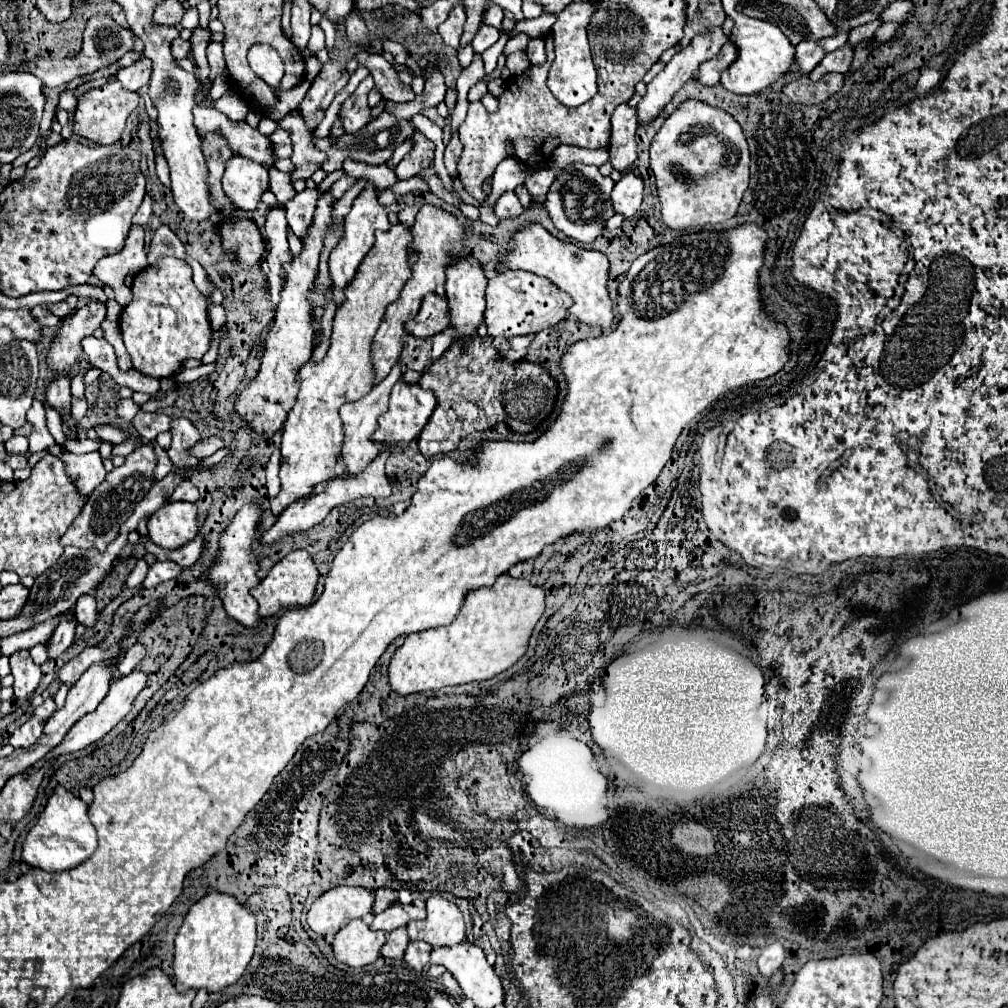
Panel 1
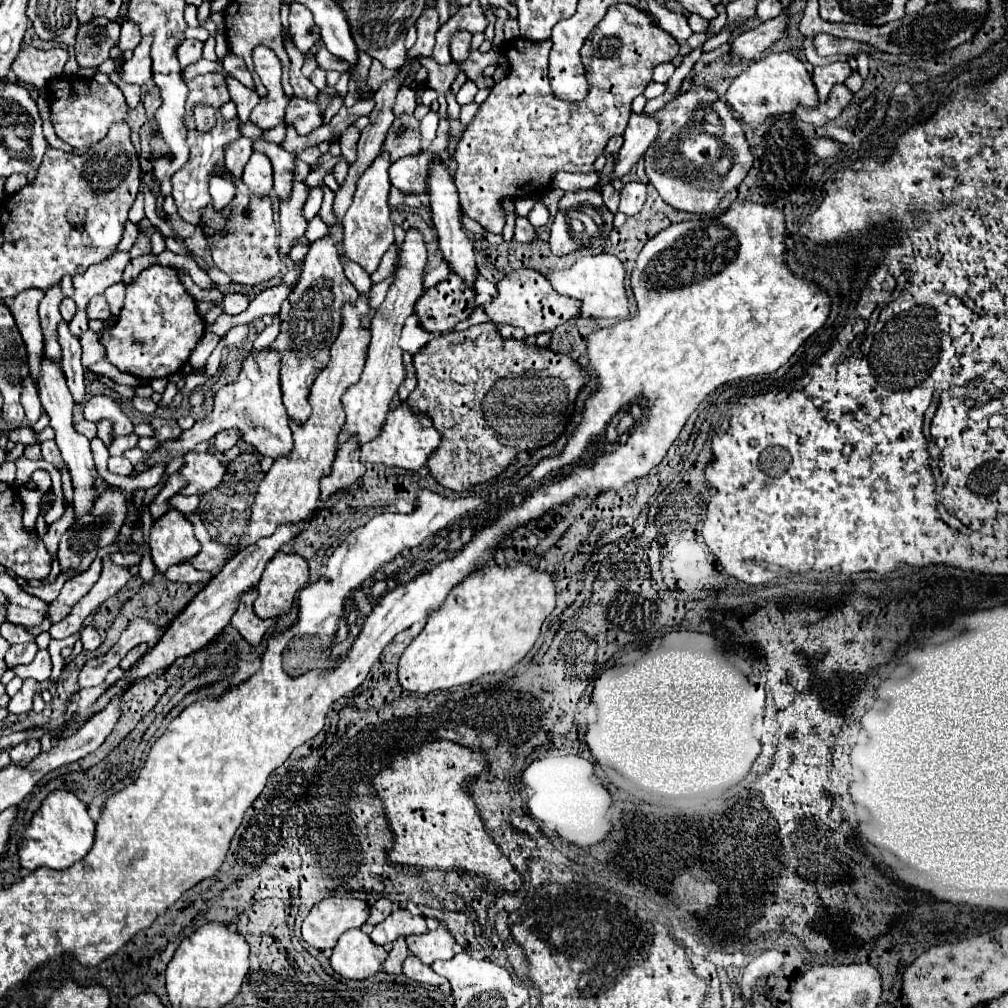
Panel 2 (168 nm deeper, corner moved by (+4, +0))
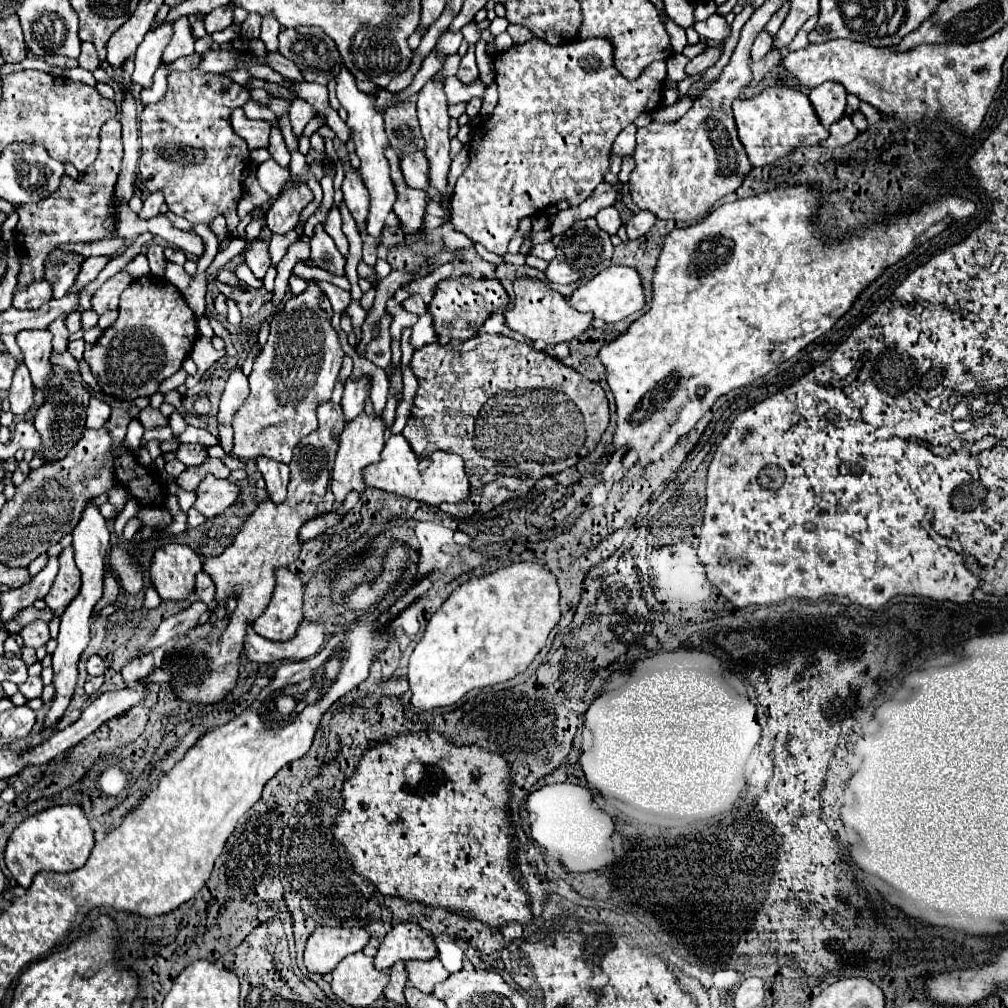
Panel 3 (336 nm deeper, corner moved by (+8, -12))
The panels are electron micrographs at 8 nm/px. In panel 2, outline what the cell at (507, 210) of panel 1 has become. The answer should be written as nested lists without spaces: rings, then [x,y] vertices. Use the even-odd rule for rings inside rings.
[[[525,216],[515,218],[515,240],[517,242],[529,242],[535,238],[535,228]]]

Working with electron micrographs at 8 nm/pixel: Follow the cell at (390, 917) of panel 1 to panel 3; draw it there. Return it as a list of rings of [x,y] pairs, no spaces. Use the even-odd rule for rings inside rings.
[[[393,924],[377,950],[375,968],[389,970],[399,960],[407,962],[431,958],[437,958],[437,946],[429,932],[417,924]]]

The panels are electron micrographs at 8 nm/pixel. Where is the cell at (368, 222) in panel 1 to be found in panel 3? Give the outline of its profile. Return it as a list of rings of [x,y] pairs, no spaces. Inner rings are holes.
[[[343,68],[341,74],[337,76],[337,98],[339,98],[341,106],[349,112],[347,126],[353,128],[353,144],[355,144],[357,156],[361,158],[359,170],[361,170],[361,176],[365,180],[369,196],[371,196],[371,208],[369,208],[369,218],[367,218],[367,234],[373,236],[375,240],[381,240],[385,216],[391,212],[395,198],[397,198],[395,186],[393,186],[391,174],[389,174],[389,162],[383,154],[385,146],[387,146],[387,134],[383,130],[383,116],[373,110],[373,98],[355,86],[355,78],[353,78],[353,74],[349,74],[347,68]]]

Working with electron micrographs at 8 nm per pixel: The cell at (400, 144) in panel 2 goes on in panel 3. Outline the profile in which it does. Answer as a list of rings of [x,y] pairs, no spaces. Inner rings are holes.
[[[425,154],[401,156],[401,170],[403,170],[405,182],[411,188],[425,190],[431,200],[439,202],[439,194],[435,194],[435,190],[431,190],[431,182],[427,182],[427,158],[425,158]]]

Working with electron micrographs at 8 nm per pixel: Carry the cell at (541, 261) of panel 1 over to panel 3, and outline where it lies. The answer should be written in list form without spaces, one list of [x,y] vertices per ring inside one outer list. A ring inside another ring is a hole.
[[[615,264],[615,266],[609,266],[603,272],[599,272],[593,280],[583,284],[581,288],[577,288],[573,292],[573,296],[567,298],[567,302],[571,306],[575,306],[575,310],[579,310],[579,312],[593,312],[595,318],[599,318],[599,320],[619,322],[619,320],[635,314],[637,310],[643,310],[645,292],[643,292],[643,284],[641,284],[641,278],[635,268]]]

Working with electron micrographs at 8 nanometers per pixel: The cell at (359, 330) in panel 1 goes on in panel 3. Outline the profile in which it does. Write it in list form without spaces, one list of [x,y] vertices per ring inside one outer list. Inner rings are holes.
[[[325,402],[317,408],[317,418],[319,418],[319,428],[305,436],[293,450],[293,460],[289,464],[291,468],[291,480],[289,480],[289,486],[287,486],[287,500],[279,506],[275,506],[271,500],[265,500],[263,504],[257,506],[257,510],[245,520],[243,528],[239,530],[235,542],[219,556],[211,556],[211,558],[205,558],[205,564],[203,564],[203,570],[207,574],[211,574],[215,586],[217,586],[217,608],[211,618],[199,626],[195,626],[193,630],[189,630],[189,634],[185,634],[185,638],[179,638],[175,640],[175,644],[171,648],[167,648],[165,656],[177,656],[177,662],[167,662],[165,658],[165,666],[163,670],[171,674],[171,680],[169,680],[169,688],[173,690],[173,694],[179,698],[179,700],[185,700],[185,702],[191,702],[195,706],[209,706],[209,704],[217,704],[221,702],[237,684],[237,678],[239,678],[239,656],[243,652],[243,638],[245,638],[245,632],[247,632],[247,626],[255,622],[255,616],[259,612],[263,612],[273,596],[273,588],[275,588],[275,570],[277,568],[285,568],[289,566],[291,562],[297,560],[299,556],[299,528],[315,518],[315,516],[321,516],[321,514],[327,514],[333,510],[333,494],[331,494],[331,488],[329,488],[329,482],[331,482],[331,466],[333,466],[333,460],[335,460],[335,434],[339,434],[339,430],[343,430],[345,422],[343,422],[343,410],[341,406],[333,404],[333,402]],[[227,598],[237,598],[237,606],[231,614],[225,614],[225,602]],[[217,620],[227,620],[227,628],[223,630],[223,634],[219,638],[209,638],[209,632],[211,628],[215,626]]]

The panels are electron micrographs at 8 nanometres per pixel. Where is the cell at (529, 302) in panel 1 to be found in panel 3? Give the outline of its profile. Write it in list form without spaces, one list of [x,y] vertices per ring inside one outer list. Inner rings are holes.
[[[523,278],[515,286],[515,306],[505,312],[507,326],[515,332],[521,332],[523,336],[535,340],[543,340],[547,344],[561,344],[561,342],[571,342],[573,338],[581,336],[593,322],[593,314],[583,314],[577,312],[567,304],[567,300],[551,290],[545,282],[537,278]]]

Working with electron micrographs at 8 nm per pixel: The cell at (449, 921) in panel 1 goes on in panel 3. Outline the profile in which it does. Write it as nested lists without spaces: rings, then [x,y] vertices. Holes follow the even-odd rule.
[[[439,958],[427,962],[405,962],[405,968],[409,974],[409,982],[423,994],[433,994],[433,986],[445,982],[449,976]]]

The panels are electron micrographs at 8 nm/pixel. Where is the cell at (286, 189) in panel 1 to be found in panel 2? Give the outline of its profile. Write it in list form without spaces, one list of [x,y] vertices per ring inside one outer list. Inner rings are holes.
[[[293,182],[291,194],[287,200],[279,200],[281,208],[281,236],[279,236],[279,250],[281,254],[289,254],[291,242],[295,238],[301,238],[307,226],[307,220],[303,216],[303,206],[307,202],[307,186],[303,182]]]

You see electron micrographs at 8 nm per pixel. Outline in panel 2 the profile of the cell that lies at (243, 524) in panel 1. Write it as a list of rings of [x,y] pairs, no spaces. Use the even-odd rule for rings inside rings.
[[[255,588],[247,590],[239,598],[239,610],[231,616],[231,626],[239,630],[239,634],[251,644],[257,646],[263,638],[263,634],[269,630],[273,620],[263,620],[255,616],[253,612],[253,598],[255,598]]]

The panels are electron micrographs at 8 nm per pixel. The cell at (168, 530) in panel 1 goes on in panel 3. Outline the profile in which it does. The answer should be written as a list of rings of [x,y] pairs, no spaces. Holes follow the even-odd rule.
[[[163,544],[151,560],[151,582],[161,600],[185,600],[195,590],[195,576],[201,572],[201,558],[185,544]]]

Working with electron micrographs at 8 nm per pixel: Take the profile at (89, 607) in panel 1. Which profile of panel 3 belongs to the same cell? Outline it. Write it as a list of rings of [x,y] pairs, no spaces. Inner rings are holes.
[[[91,656],[87,660],[87,672],[89,672],[89,676],[101,676],[101,674],[105,674],[105,662],[103,662],[103,658]]]

